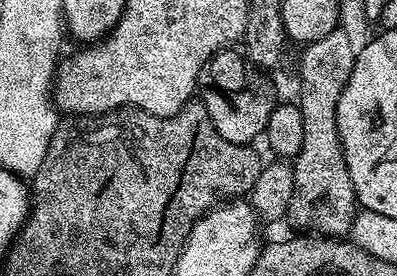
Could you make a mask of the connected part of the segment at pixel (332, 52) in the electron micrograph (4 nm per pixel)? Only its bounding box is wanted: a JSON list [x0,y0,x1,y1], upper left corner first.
[287,27,359,238]

